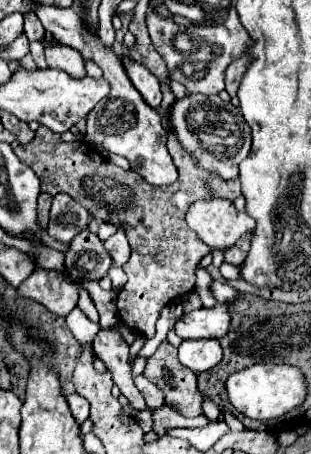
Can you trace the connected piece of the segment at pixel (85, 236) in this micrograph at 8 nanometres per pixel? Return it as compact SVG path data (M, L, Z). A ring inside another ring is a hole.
M82 231L66 251L66 267L76 279L102 279L112 267L112 259L102 241L92 231Z

